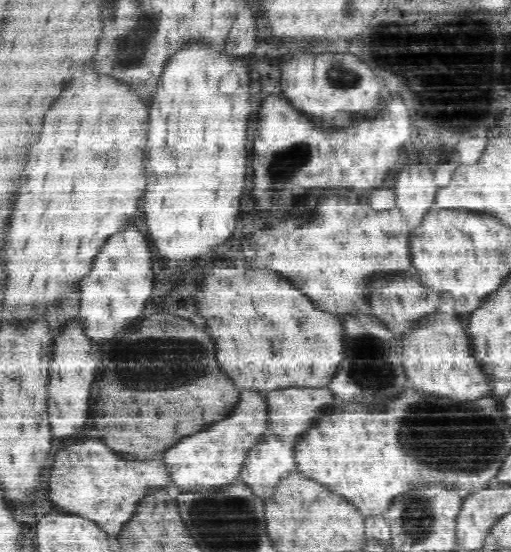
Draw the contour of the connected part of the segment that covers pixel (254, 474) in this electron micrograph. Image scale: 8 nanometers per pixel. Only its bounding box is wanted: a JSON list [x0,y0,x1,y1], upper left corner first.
[240,433,297,498]

